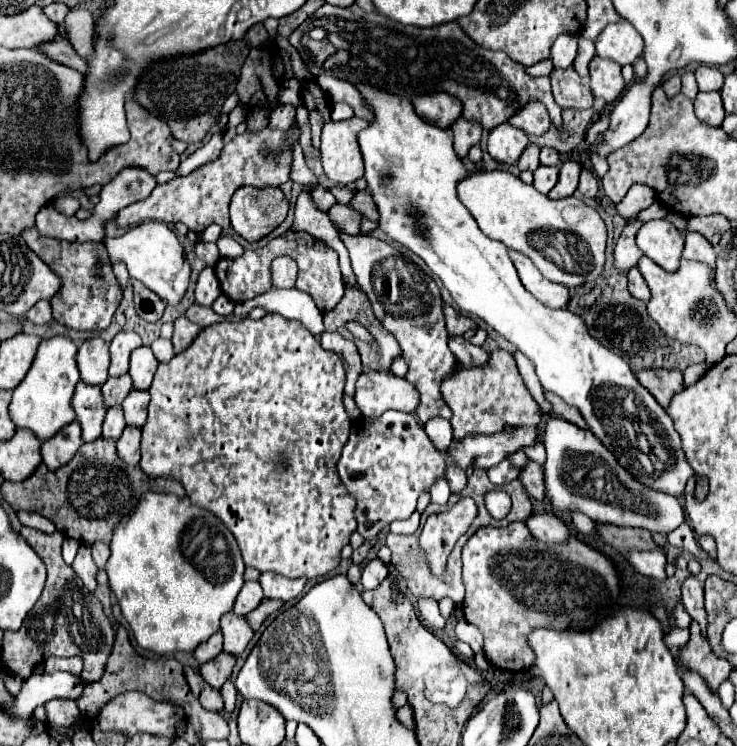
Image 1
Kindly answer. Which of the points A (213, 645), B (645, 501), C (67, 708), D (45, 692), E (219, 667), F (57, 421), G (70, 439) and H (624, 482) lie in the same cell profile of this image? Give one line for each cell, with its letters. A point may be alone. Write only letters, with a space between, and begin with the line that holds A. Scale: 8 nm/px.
A
B H
C
D
E
F
G

